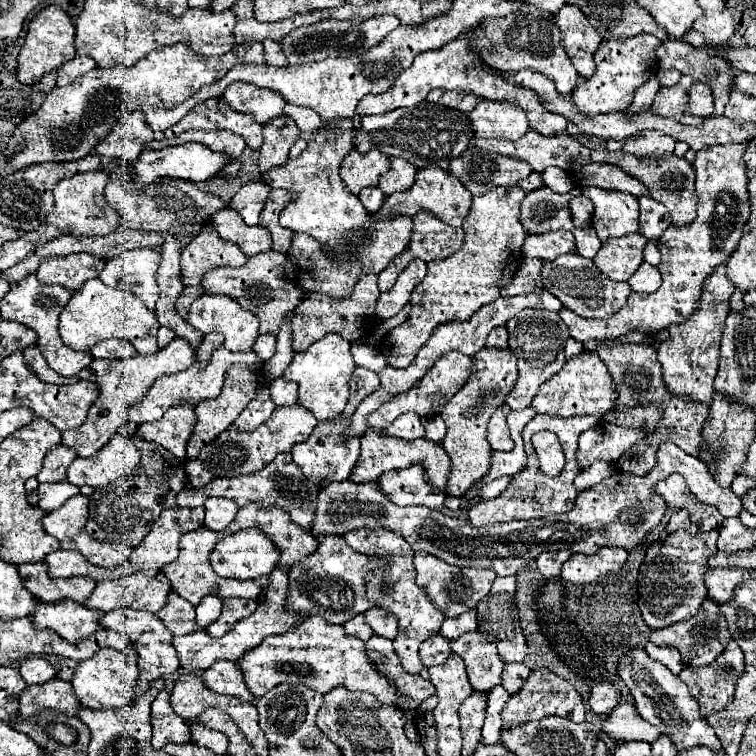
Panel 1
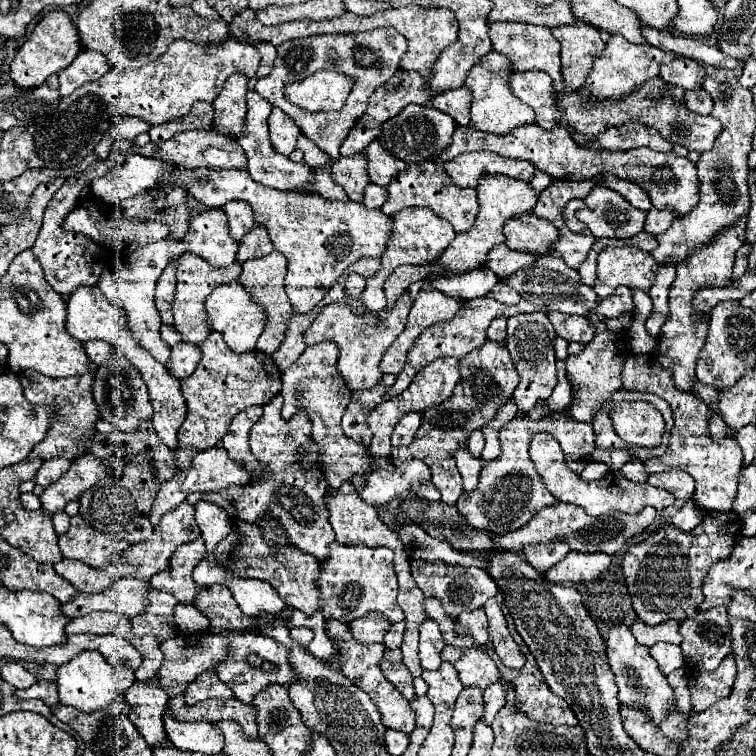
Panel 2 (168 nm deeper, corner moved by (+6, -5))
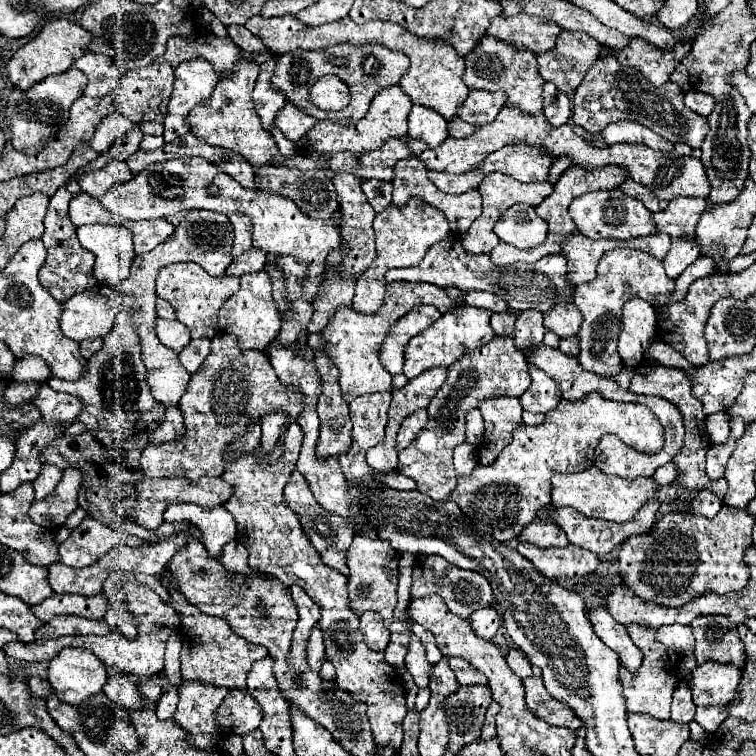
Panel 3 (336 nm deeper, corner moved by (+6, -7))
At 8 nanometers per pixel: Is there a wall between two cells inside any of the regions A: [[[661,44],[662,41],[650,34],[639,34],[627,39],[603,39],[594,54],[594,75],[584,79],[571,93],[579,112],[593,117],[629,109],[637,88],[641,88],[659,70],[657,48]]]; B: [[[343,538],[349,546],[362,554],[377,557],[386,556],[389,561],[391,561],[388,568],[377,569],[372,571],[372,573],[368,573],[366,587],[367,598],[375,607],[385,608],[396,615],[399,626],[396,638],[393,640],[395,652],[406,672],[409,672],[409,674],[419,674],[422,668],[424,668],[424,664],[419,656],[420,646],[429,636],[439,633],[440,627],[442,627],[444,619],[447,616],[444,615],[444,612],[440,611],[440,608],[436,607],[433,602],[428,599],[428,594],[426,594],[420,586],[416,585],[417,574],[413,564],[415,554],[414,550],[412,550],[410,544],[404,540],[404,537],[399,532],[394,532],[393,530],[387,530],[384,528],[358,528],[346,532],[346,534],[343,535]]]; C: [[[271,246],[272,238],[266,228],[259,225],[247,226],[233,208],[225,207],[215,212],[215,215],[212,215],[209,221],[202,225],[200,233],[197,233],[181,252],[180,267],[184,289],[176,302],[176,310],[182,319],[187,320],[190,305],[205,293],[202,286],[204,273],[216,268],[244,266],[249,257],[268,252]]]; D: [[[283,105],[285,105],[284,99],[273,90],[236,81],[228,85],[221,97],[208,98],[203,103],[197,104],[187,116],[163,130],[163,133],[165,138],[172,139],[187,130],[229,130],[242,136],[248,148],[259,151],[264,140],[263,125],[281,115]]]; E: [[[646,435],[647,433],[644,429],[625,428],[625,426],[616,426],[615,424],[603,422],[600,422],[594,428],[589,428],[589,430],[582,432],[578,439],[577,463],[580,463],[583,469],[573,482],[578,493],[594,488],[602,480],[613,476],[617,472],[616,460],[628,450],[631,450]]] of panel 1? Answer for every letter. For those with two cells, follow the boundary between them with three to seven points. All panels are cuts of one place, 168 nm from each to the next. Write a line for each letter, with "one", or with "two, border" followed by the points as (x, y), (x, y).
A: one
B: one
C: two, border (209, 221), (223, 239), (235, 243), (248, 257)
D: two, border (221, 96), (234, 110), (251, 113), (262, 125)
E: two, border (614, 463), (607, 460), (597, 460), (583, 468)

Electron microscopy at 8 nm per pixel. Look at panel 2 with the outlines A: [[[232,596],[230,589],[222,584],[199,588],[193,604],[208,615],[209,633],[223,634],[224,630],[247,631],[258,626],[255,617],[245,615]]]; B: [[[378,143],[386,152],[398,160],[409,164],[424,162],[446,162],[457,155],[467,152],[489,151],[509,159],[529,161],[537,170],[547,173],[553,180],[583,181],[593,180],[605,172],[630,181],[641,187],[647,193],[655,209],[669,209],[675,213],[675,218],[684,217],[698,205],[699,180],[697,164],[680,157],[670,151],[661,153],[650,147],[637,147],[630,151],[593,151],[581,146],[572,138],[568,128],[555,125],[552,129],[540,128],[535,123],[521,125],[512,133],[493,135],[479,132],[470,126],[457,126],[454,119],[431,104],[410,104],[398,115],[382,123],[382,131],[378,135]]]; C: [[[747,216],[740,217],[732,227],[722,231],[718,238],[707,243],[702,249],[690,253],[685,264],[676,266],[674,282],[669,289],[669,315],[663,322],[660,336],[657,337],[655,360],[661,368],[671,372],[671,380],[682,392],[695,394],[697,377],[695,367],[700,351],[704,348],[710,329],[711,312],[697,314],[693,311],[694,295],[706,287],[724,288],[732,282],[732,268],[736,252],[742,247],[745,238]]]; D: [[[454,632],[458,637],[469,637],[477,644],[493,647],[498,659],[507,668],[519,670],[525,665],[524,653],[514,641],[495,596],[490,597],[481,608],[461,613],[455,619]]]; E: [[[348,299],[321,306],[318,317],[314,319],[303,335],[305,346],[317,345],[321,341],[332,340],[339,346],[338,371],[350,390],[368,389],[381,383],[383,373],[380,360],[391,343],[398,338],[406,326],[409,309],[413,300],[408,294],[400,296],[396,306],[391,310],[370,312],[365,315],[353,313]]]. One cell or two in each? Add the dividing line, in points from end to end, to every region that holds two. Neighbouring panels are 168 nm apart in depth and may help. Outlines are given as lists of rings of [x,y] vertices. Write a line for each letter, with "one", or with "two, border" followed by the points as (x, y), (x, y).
A: one
B: two, border (457, 126), (453, 131), (449, 146), (438, 156), (438, 160)
C: one
D: two, border (482, 608), (486, 617), (488, 644)
E: one

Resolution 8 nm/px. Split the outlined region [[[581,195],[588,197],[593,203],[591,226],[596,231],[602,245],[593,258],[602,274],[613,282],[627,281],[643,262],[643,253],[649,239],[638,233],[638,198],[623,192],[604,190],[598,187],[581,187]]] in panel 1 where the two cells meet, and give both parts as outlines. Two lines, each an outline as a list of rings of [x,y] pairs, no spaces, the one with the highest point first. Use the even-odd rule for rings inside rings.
[[[581,187],[581,195],[593,203],[591,226],[598,238],[605,242],[611,237],[626,236],[638,232],[638,198],[623,192],[598,187]]]
[[[638,232],[611,237],[602,242],[593,258],[602,274],[613,282],[627,281],[643,262],[643,253],[649,239]]]

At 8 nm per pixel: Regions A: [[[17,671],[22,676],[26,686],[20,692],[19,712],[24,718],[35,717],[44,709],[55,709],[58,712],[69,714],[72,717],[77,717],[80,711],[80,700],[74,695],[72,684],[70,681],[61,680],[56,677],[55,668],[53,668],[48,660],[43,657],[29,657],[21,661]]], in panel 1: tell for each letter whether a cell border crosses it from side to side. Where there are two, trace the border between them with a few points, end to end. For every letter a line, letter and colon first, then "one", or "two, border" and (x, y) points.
A: two, border (55, 677), (42, 683), (26, 685)

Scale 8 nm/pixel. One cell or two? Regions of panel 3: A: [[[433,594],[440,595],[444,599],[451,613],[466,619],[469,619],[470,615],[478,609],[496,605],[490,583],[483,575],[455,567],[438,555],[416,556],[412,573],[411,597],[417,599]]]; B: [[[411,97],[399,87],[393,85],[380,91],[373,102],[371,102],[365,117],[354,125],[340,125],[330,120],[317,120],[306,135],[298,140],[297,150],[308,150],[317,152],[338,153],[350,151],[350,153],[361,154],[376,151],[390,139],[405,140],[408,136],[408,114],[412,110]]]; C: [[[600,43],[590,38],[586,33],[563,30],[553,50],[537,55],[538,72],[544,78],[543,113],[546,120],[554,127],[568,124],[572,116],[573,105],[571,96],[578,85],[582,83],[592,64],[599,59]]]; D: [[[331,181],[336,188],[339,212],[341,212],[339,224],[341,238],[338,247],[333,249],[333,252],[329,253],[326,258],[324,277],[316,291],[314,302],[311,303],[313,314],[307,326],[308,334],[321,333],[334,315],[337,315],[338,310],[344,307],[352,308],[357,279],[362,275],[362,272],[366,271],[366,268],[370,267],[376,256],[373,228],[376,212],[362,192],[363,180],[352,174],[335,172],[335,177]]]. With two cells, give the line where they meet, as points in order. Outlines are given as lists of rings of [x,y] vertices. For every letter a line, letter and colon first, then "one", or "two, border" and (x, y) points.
A: one
B: one
C: two, border (545, 82), (553, 82), (570, 96)
D: one

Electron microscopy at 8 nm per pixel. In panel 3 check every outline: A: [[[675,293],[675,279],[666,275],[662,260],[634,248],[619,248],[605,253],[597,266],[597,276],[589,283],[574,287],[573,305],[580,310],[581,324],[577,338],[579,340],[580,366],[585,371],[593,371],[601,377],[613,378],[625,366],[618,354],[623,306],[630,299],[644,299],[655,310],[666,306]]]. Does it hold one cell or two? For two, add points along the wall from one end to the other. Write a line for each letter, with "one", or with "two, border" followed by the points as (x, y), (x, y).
A: one

